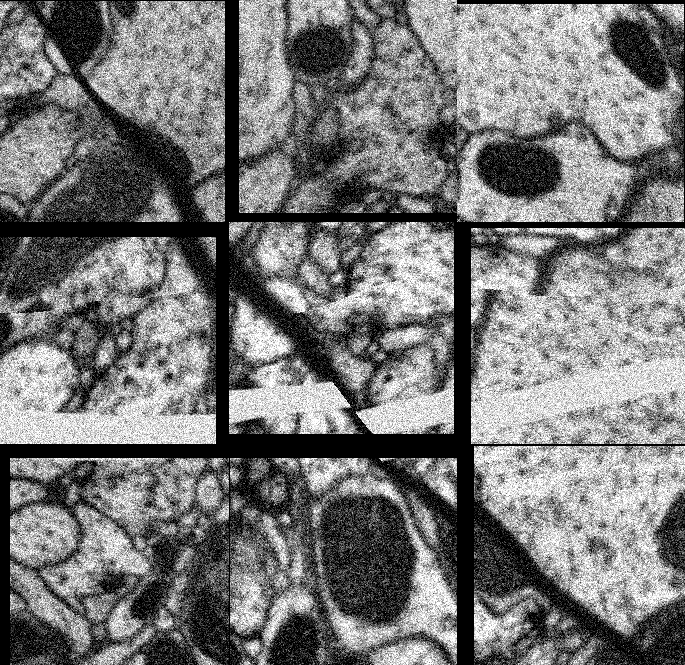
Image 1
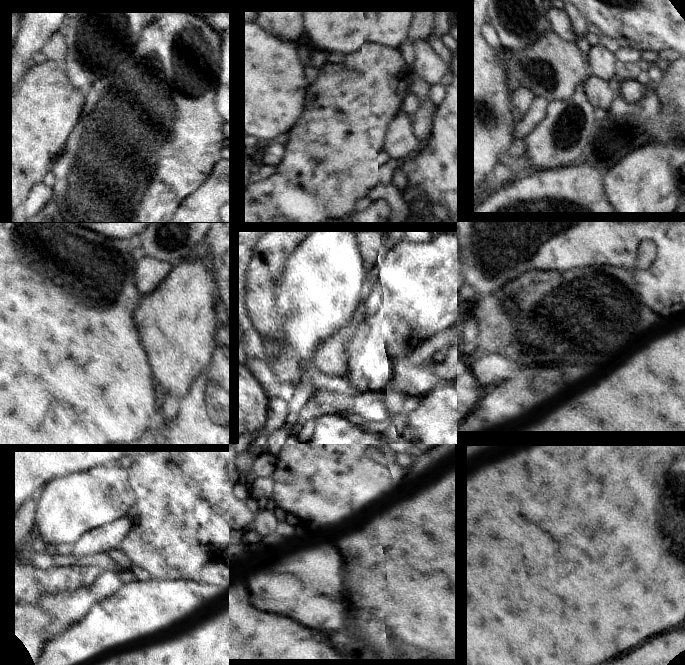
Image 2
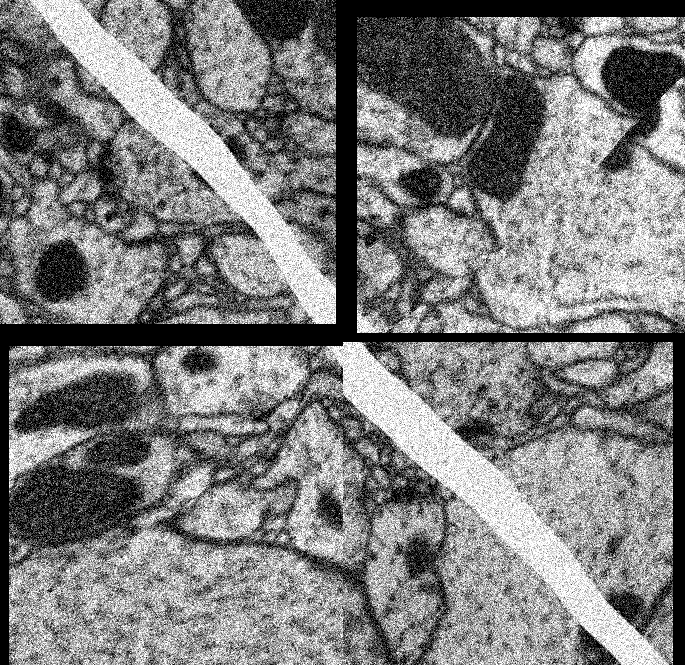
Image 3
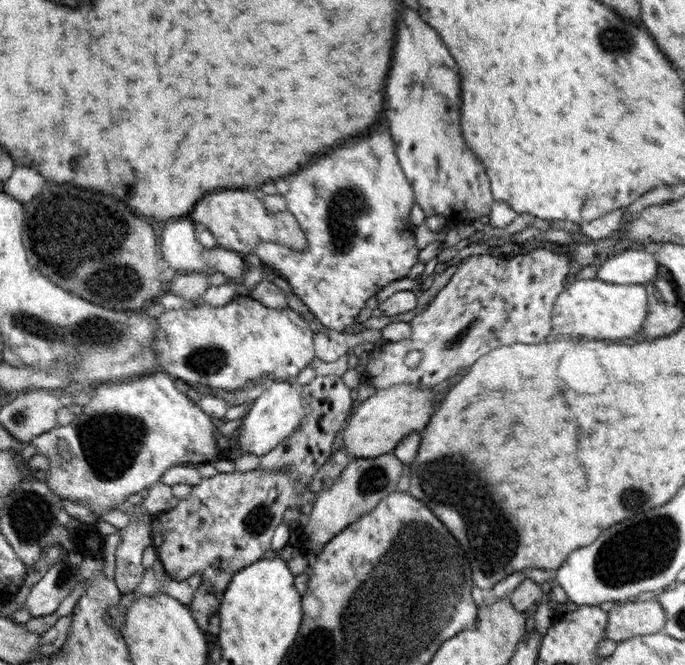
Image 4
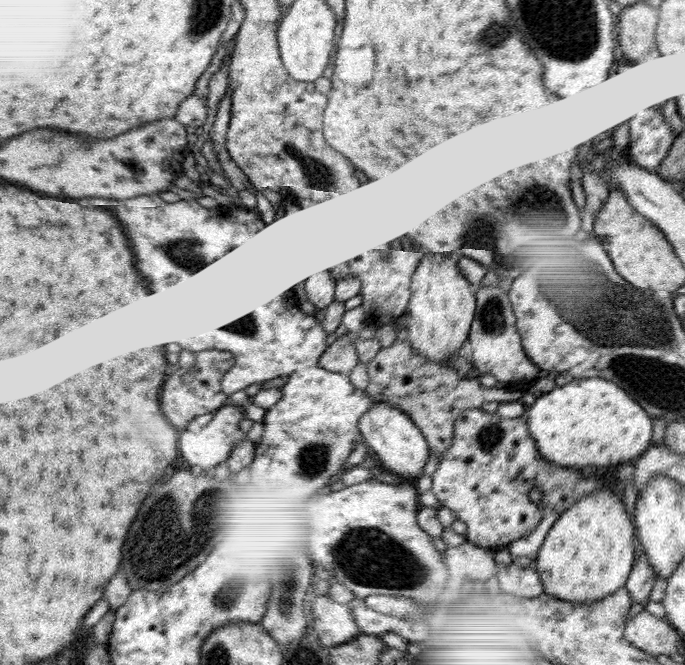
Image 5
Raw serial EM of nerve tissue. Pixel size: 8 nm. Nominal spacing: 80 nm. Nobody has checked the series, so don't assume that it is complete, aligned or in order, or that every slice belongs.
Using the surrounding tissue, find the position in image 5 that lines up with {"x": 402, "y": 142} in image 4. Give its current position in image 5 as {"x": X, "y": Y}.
{"x": 101, "y": 193}

